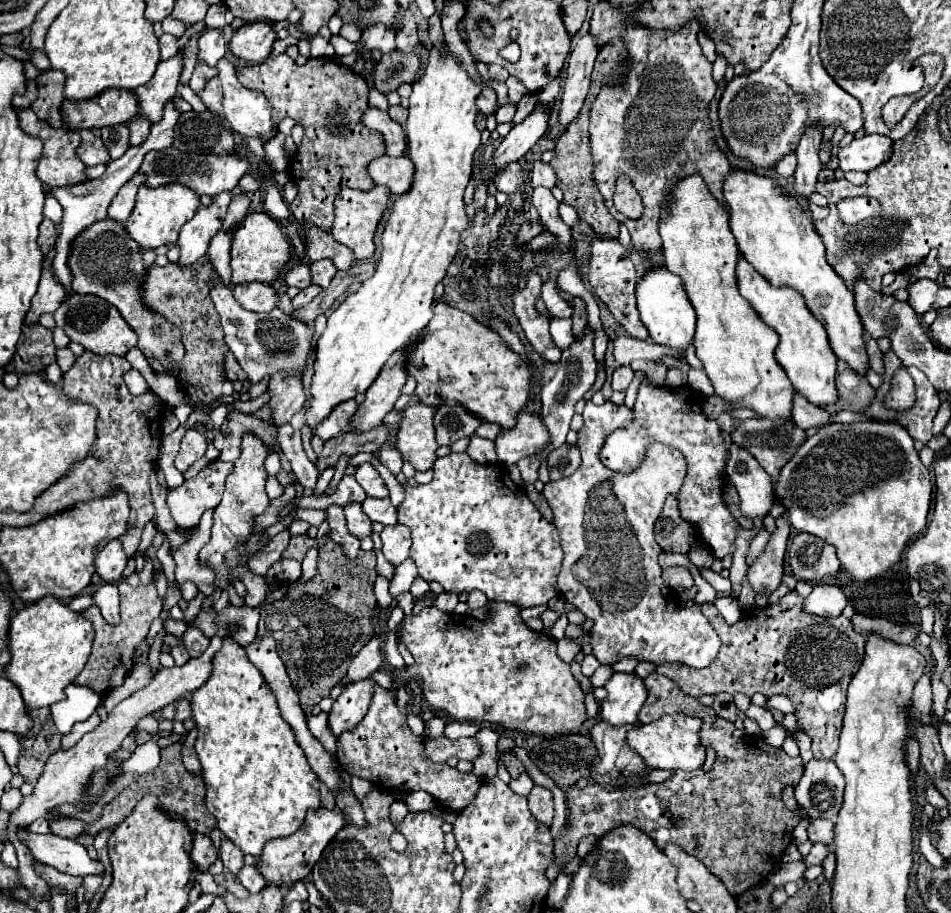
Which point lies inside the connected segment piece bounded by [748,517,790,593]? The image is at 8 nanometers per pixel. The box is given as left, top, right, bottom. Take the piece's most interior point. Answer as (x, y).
(767, 571)

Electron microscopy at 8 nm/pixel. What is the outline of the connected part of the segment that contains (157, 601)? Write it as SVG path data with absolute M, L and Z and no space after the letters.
M119 581L117 587L120 596L121 616L118 627L108 625L96 605L88 607L86 611L82 611L82 615L92 621L92 625L96 629L96 639L94 639L94 645L92 645L90 659L88 659L84 671L78 675L78 679L74 683L92 687L98 693L108 693L110 689L120 687L124 683L124 677L134 667L132 653L134 653L136 645L140 645L144 641L144 637L148 635L152 619L156 619L160 615L160 611L162 611L162 599L156 593L156 585L138 585L138 587L132 587L126 581Z

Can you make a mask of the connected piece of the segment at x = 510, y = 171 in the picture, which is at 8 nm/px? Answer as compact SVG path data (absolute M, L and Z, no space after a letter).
M510 163L506 165L506 169L498 171L496 177L494 177L494 185L498 191L504 191L506 195L512 195L516 193L524 183L524 173L522 173L522 167L520 163Z

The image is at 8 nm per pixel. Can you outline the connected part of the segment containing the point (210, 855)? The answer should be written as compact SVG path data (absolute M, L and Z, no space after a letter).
M194 833L194 849L190 857L196 863L198 871L208 871L208 867L218 859L218 851L212 845L212 839L208 835Z

